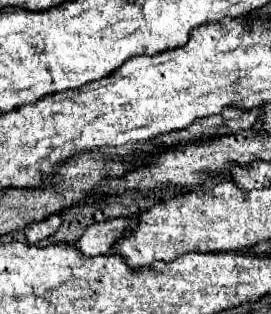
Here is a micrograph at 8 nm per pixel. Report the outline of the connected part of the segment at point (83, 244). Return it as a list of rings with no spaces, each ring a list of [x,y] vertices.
[[[110,219],[110,221],[102,221],[102,223],[94,223],[90,225],[84,235],[76,241],[76,247],[80,249],[80,253],[84,253],[86,257],[94,257],[94,255],[106,255],[112,251],[112,245],[116,243],[116,239],[124,233],[126,227],[132,227],[134,219]]]

